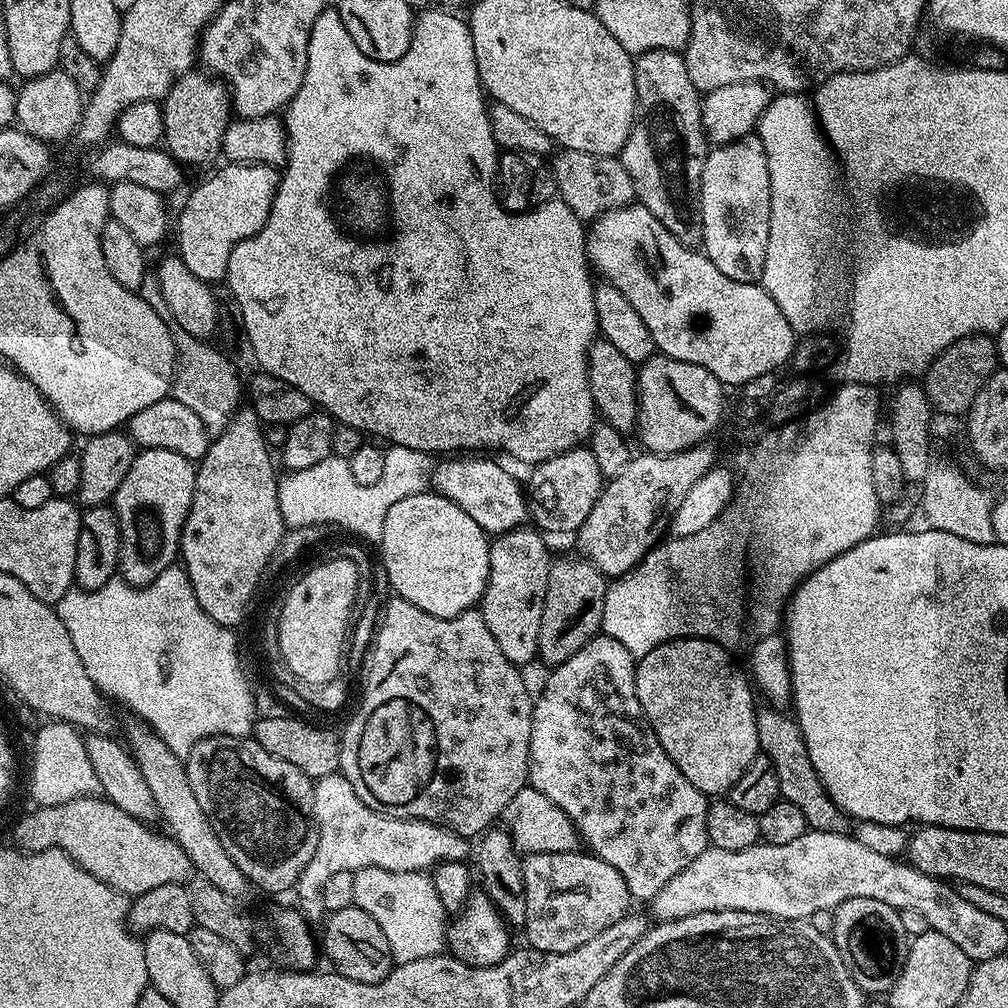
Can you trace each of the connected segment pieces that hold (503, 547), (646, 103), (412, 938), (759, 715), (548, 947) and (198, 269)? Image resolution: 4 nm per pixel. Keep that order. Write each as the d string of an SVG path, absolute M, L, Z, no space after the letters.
M521 526L499 533L488 545L488 581L484 595L480 597L478 611L490 629L490 634L494 634L494 642L498 642L502 654L506 654L506 658L510 658L510 662L517 666L525 666L538 656L538 629L542 627L542 602L546 602L548 581L548 575L544 572L544 555L550 551L550 545L543 539L545 537L535 527Z
M646 50L639 53L634 60L634 90L636 91L636 120L624 149L618 153L619 160L624 163L626 174L630 174L630 182L634 182L636 200L643 204L678 242L687 248L699 249L704 243L702 234L702 210L700 209L700 179L704 159L710 151L708 139L704 136L700 105L702 94L690 82L690 74L686 74L686 62L680 52L670 50Z
M361 868L354 878L354 905L366 910L366 914L382 926L382 934L386 934L386 942L390 942L396 964L414 962L414 958L439 956L445 951L446 913L438 898L438 890L434 890L431 875Z
M760 706L756 709L756 725L758 726L758 742L760 752L770 758L774 770L778 774L778 786L781 797L787 803L798 806L802 818L809 829L817 832L838 832L845 826L845 813L828 796L828 791L822 786L810 756L800 734L800 727L787 711L779 707Z
M577 850L566 854L525 855L524 885L526 886L526 922L523 935L528 935L527 943L543 952L566 954L566 950L574 950L582 946L582 942L590 942L594 934L602 934L606 926L618 922L623 916L629 915L628 904L633 903L632 895L628 893L626 878L610 866L610 862L602 862L602 858L592 855L587 850Z
M265 164L223 165L209 180L204 180L188 196L180 221L175 221L174 236L180 243L178 255L198 278L209 282L223 281L228 274L230 254L234 246L264 228L272 209L281 173Z

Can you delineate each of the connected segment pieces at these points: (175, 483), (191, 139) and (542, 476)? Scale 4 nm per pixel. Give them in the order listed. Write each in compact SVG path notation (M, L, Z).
M145 448L137 451L122 486L112 495L110 507L120 527L119 575L127 584L154 582L162 570L173 567L180 554L180 535L194 498L197 465L174 450Z
M204 70L190 71L176 79L174 86L170 86L162 107L163 147L182 166L208 164L215 156L221 155L222 134L234 116L230 89L223 80Z
M577 446L535 465L531 472L528 484L526 482L526 499L533 525L546 534L575 533L590 514L604 485L593 452L586 446Z

